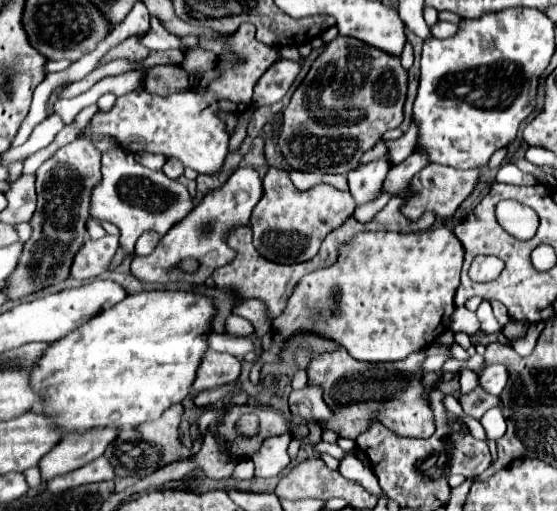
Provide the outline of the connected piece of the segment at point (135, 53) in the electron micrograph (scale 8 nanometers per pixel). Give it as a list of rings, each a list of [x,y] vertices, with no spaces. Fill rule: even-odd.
[[[135,35],[135,37],[129,37],[129,39],[125,39],[121,45],[117,45],[115,49],[111,49],[107,55],[105,55],[105,59],[101,61],[101,65],[105,65],[109,59],[131,59],[131,61],[141,61],[141,59],[145,59],[147,57],[147,53],[149,53],[149,49],[145,49],[143,45],[141,45],[141,39],[143,39],[143,35]]]

